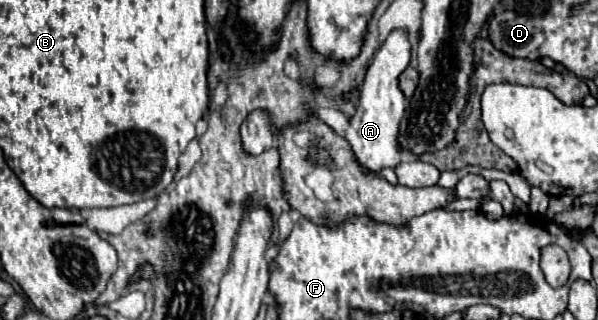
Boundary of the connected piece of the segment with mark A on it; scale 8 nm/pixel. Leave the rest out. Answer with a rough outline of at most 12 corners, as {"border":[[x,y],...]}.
{"border":[[393,29],[367,69],[345,131],[369,171],[397,167],[407,109],[399,75],[409,31]]}

